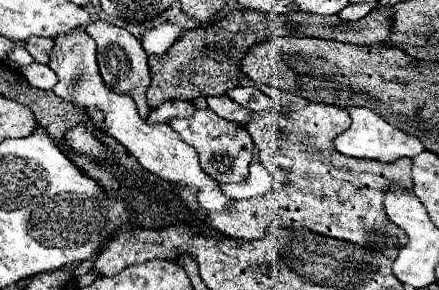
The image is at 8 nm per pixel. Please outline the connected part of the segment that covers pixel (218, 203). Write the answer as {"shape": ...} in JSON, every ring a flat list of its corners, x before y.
{"shape":[[72,31,68,35,58,35,58,39,54,39,54,47,50,51,48,65,58,75,58,83,52,87,52,91,60,99,76,105,78,109,102,111,104,113,104,131,110,137,114,137,118,143,122,143,126,147,126,151,130,155,134,155,142,167,146,167,146,171,150,171,170,183,198,187,198,191,200,191,198,201,206,211,230,209,232,199,222,195,218,183,214,183,214,179,210,179,202,171,196,151,188,143,184,143,180,139,180,135,176,135,168,123,148,123,146,119,142,119,138,115,136,103,130,99,128,93,116,93,110,87,106,87,104,79,100,77,98,65,96,65,96,43,94,43,94,39,90,39,90,35,86,31]]}

